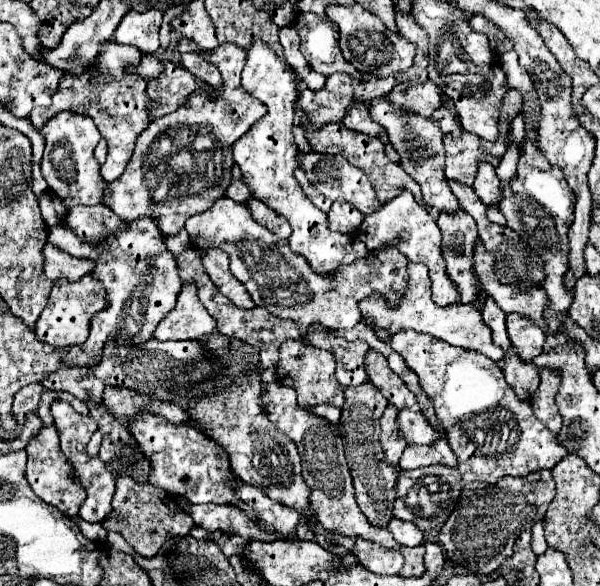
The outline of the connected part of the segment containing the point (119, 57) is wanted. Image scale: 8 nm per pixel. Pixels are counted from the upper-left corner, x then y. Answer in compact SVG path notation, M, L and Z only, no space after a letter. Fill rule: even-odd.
M106 41L102 45L98 57L94 59L94 65L90 65L78 77L64 73L62 81L52 97L52 105L48 109L38 107L30 115L30 121L34 123L36 129L40 129L44 125L44 121L54 117L58 111L76 111L76 113L90 115L94 119L98 131L102 133L102 137L108 143L108 159L102 165L102 177L106 181L114 181L116 177L122 175L122 171L132 155L138 133L142 133L142 129L146 129L150 123L150 115L148 115L150 101L146 101L146 81L142 81L142 77L126 77L126 69L122 69L122 65L126 65L126 61L138 61L138 57L142 57L142 53L138 53L138 49L128 47L128 45L118 45L114 41Z

